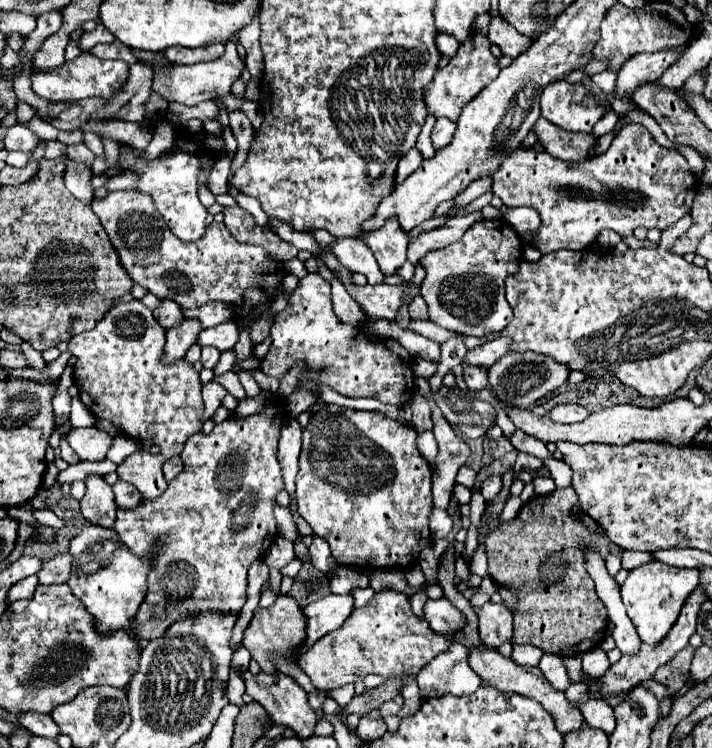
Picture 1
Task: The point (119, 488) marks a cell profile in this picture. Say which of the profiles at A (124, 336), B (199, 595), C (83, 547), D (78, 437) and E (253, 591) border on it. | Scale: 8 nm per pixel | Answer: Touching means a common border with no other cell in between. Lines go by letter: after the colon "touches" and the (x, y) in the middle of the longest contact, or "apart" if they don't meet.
A: touches (133, 486)
B: touches (131, 509)
C: apart
D: apart
E: apart

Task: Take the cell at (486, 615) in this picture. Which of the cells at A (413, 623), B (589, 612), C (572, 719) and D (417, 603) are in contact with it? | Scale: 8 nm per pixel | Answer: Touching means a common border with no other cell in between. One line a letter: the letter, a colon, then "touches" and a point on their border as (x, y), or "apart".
A: apart
B: touches (513, 625)
C: touches (489, 646)
D: apart

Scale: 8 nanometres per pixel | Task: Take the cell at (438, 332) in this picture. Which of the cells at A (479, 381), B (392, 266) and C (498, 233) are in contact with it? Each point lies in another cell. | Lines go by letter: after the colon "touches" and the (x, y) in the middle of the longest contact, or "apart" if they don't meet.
A: apart
B: apart
C: touches (443, 327)

